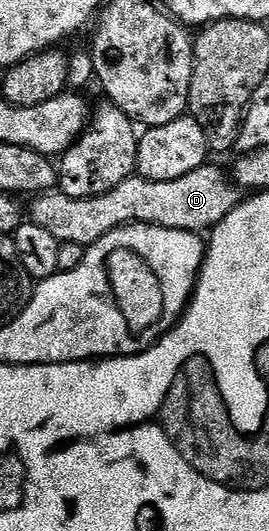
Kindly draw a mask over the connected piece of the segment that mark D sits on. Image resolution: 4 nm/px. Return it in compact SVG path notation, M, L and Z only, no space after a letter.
M206 166L199 170L191 170L191 174L183 174L183 178L175 178L175 182L151 182L134 174L119 182L115 190L107 190L107 194L99 194L91 198L71 198L63 191L54 190L38 195L32 202L34 204L30 208L28 205L27 208L27 216L32 223L43 226L43 230L55 234L55 238L62 244L75 242L88 246L127 224L154 224L198 234L204 233L204 228L212 230L219 222L223 222L223 218L227 218L227 214L231 214L231 210L237 208L239 189L227 175L226 169L224 172L221 168Z

